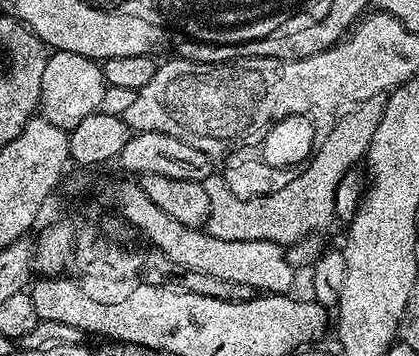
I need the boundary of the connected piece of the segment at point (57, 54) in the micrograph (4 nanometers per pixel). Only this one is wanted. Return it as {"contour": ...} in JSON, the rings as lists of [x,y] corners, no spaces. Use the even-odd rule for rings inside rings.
{"contour":[[[55,50],[47,57],[44,64],[44,77],[40,79],[41,117],[48,119],[56,128],[69,131],[80,124],[88,116],[99,113],[100,100],[106,91],[106,81],[102,75],[101,65],[88,56],[80,56],[76,52]]]}

